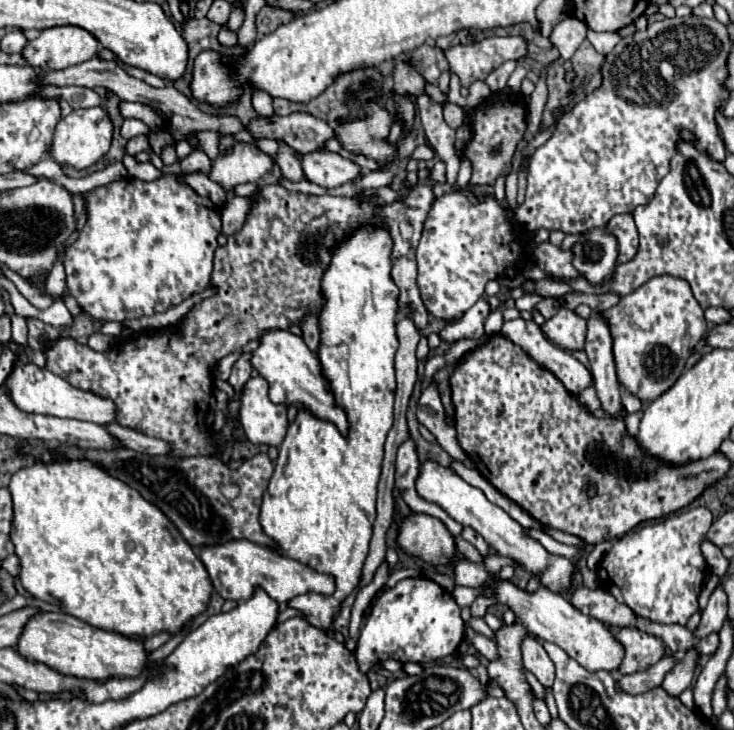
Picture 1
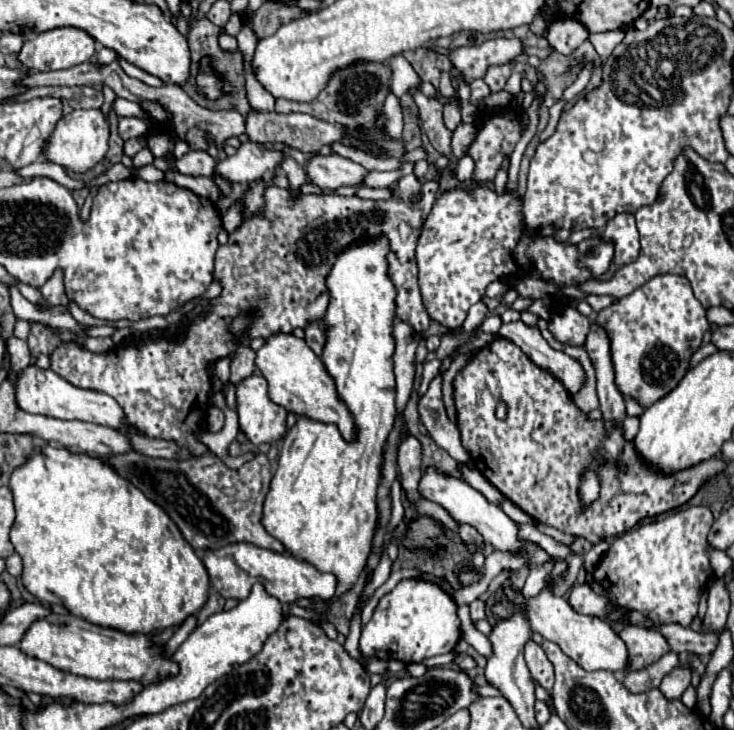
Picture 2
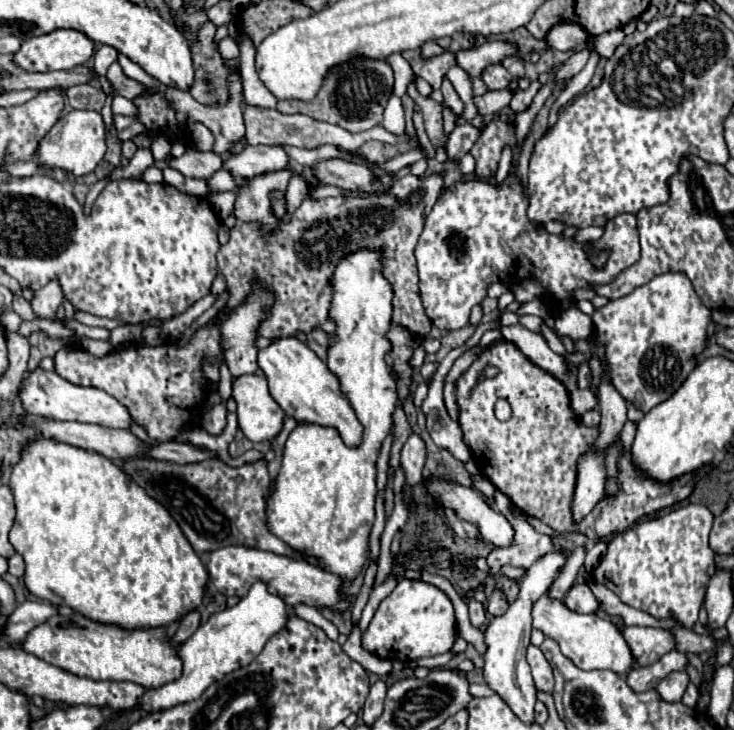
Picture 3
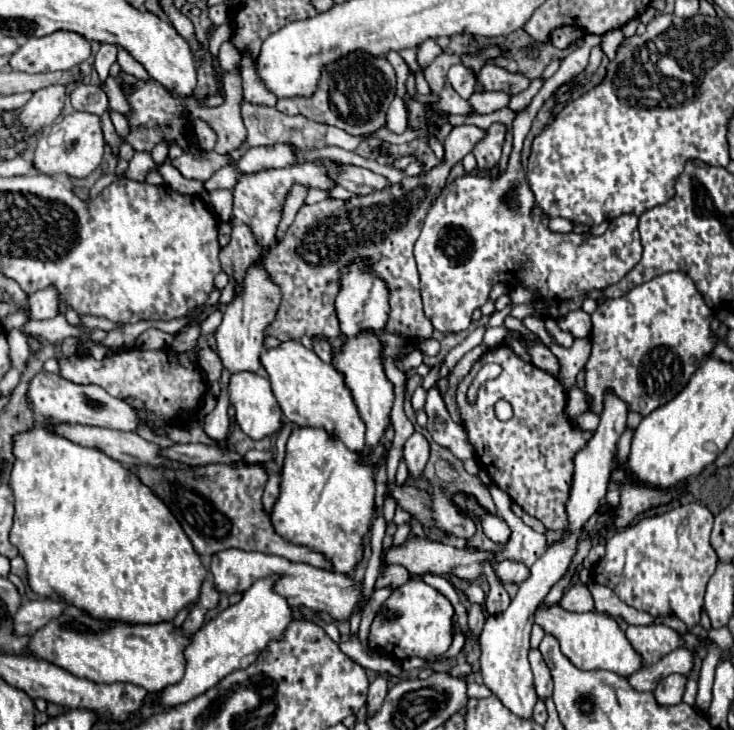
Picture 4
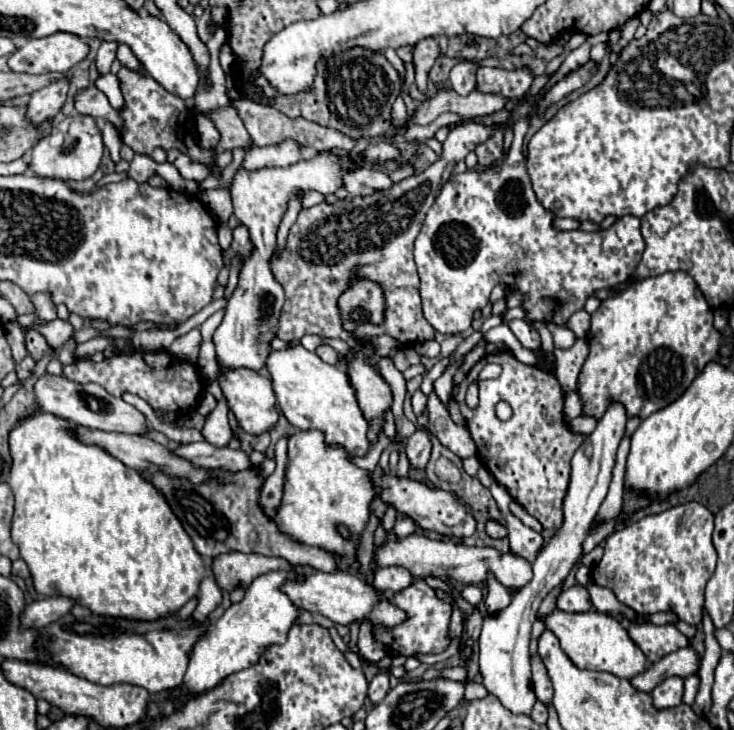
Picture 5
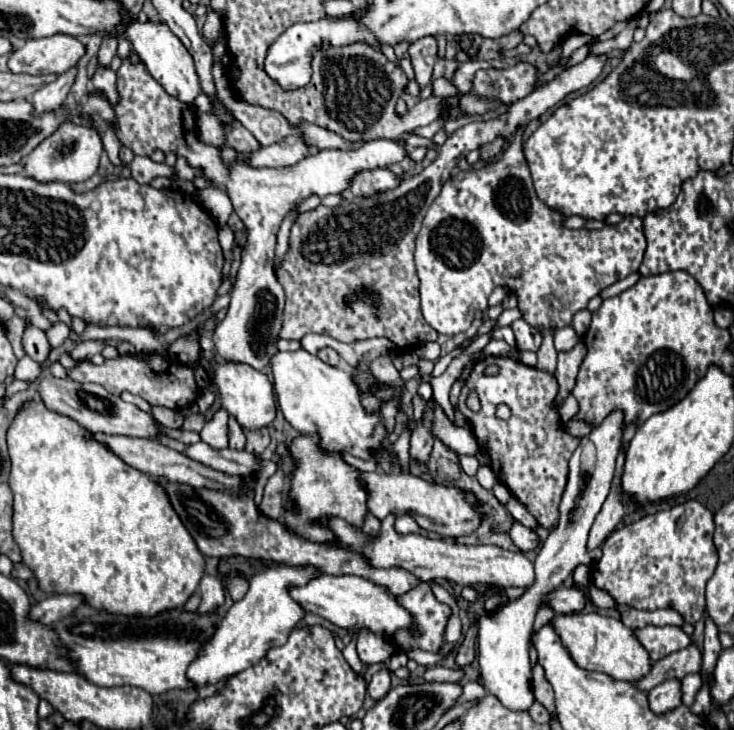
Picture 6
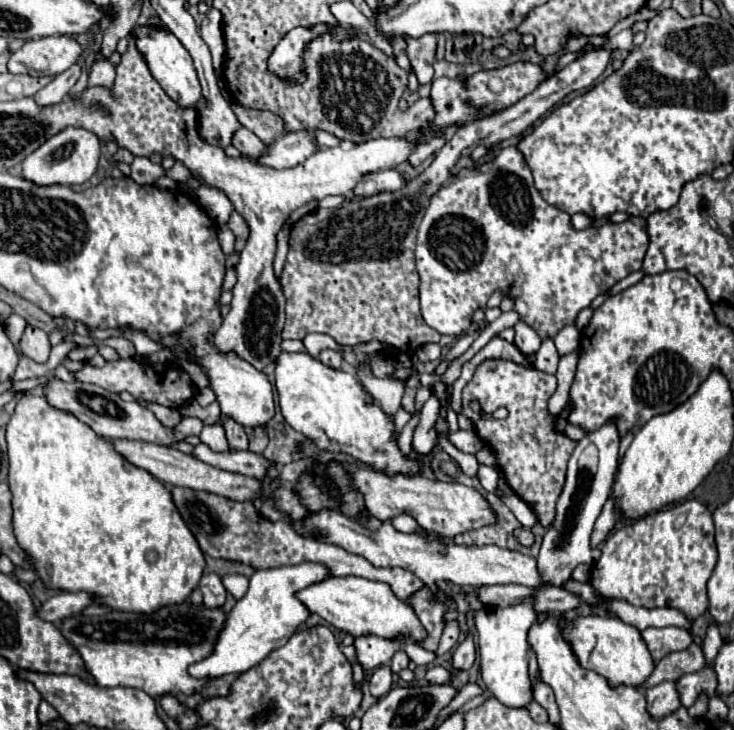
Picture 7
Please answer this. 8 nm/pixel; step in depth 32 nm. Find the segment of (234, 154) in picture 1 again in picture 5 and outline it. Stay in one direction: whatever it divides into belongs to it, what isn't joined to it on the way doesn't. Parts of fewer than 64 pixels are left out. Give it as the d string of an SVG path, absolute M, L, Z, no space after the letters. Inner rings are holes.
M294 140L280 142L276 146L250 148L242 160L244 170L260 170L260 168L280 168L298 162L302 156L302 148Z

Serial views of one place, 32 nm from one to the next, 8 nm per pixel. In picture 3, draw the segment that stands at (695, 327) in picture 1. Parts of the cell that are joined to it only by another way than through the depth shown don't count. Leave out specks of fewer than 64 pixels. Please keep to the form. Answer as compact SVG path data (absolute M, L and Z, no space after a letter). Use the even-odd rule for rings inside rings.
M660 274L624 298L594 312L594 330L606 346L606 362L616 390L648 412L670 398L694 370L694 356L706 348L710 310L696 296L686 274Z

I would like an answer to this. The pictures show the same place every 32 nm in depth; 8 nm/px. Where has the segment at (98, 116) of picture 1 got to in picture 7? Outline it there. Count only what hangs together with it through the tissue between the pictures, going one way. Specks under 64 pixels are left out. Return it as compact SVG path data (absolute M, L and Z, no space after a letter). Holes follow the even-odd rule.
M66 126L66 130L60 130L52 138L48 138L38 150L34 150L24 162L22 162L22 176L26 180L36 182L38 186L52 186L52 184L82 184L90 180L90 176L98 168L102 142L98 136L90 130Z

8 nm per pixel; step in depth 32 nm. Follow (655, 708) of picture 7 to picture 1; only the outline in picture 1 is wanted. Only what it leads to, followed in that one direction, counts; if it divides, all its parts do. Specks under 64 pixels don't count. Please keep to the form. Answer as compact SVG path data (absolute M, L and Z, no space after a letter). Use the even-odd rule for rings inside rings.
M688 650L684 658L678 660L676 666L670 670L670 674L666 674L662 686L670 696L680 696L680 692L692 684L692 676L694 676L698 658L700 658L698 650Z

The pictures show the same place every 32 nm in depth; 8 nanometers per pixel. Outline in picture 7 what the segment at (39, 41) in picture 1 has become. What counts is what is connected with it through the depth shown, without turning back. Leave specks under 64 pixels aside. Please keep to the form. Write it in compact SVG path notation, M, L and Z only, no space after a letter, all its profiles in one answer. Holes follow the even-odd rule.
M48 36L26 40L22 48L10 54L8 70L12 74L56 76L76 64L82 52L84 48L72 36Z

